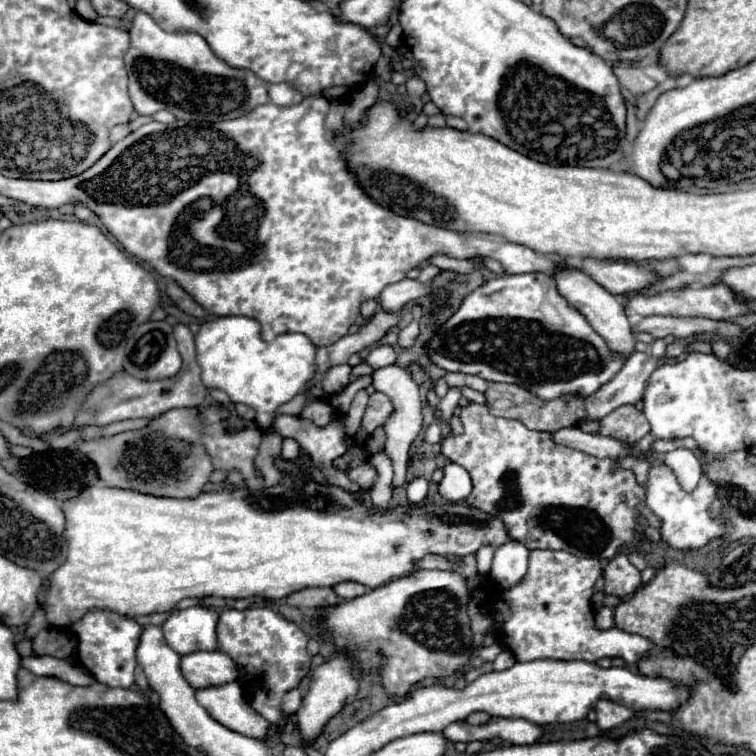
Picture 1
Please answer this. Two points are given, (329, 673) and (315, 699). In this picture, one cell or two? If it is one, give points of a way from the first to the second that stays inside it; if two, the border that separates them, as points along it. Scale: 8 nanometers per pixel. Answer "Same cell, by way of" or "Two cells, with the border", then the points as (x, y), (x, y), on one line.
Same cell, by way of (329, 688)

